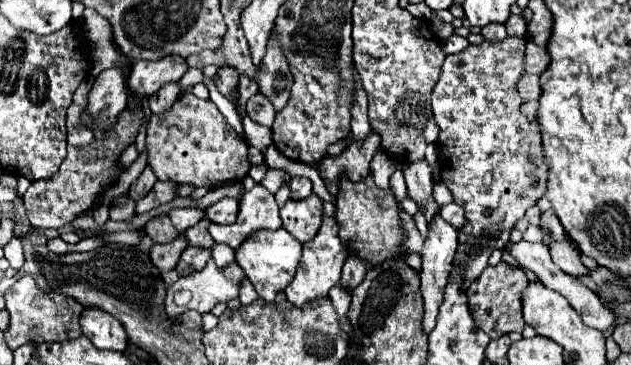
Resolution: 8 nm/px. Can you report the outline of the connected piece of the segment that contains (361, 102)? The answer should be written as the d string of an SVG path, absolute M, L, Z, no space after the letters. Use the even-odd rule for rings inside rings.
M355 84L357 88L357 106L353 112L353 120L351 120L351 134L355 140L365 140L371 134L371 126L369 126L369 118L367 118L367 94L363 90L361 84Z

